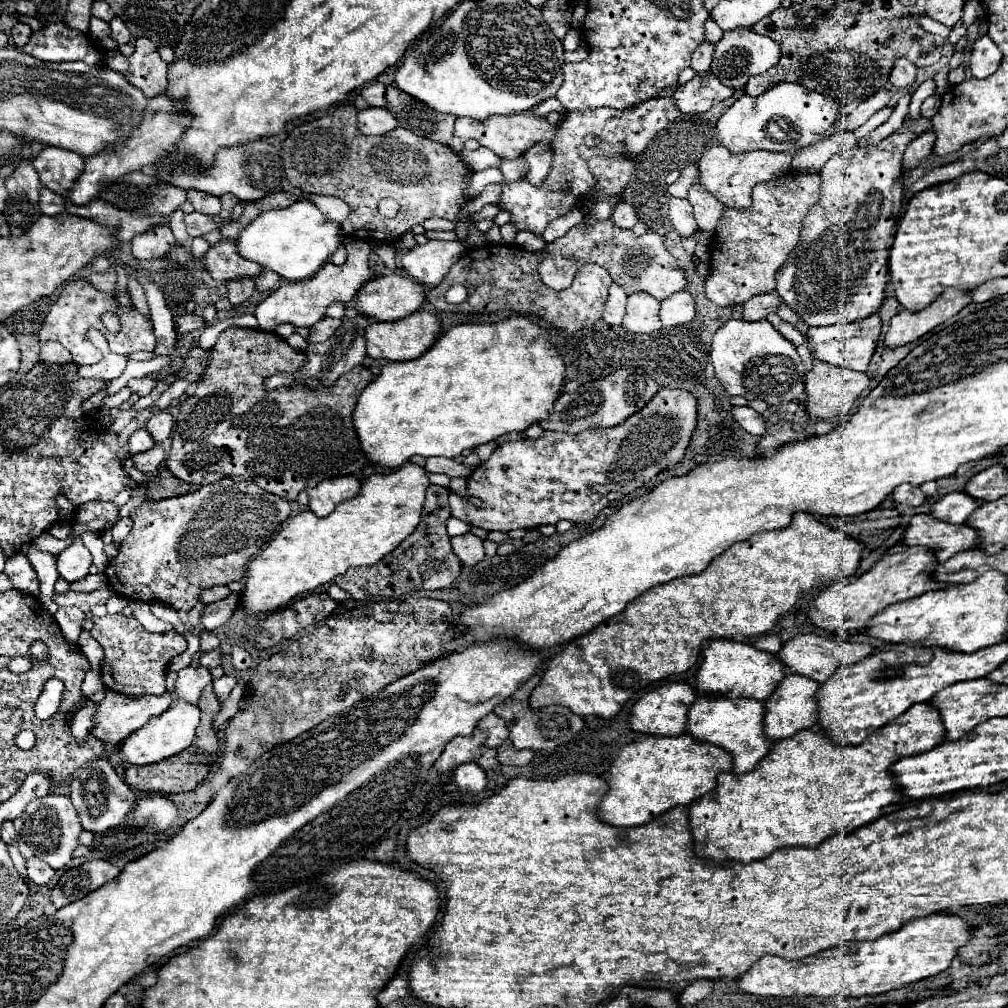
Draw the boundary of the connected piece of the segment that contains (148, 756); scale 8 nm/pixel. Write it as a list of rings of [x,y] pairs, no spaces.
[[[174,703],[174,707],[170,707],[170,711],[164,711],[162,715],[152,717],[142,729],[134,731],[132,735],[128,735],[122,741],[118,751],[126,757],[126,761],[130,765],[158,763],[158,761],[162,761],[166,757],[172,757],[172,755],[184,751],[194,741],[194,733],[196,733],[198,723],[200,723],[200,709],[196,705]]]

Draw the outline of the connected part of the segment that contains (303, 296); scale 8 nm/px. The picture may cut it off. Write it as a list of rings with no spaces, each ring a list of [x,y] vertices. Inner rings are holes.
[[[350,239],[350,247],[346,245],[346,249],[348,249],[348,257],[344,265],[326,263],[322,271],[312,275],[310,279],[296,283],[288,281],[280,285],[276,291],[272,291],[254,311],[254,317],[258,319],[258,327],[262,331],[274,331],[282,323],[290,323],[294,327],[312,327],[324,317],[330,303],[350,301],[356,295],[356,291],[362,287],[362,283],[374,277],[374,273],[368,267],[368,255],[372,253],[372,245],[362,239]]]

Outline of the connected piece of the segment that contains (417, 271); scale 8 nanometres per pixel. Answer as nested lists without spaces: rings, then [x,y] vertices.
[[[428,241],[426,245],[418,245],[404,253],[402,267],[414,281],[434,289],[444,281],[446,273],[460,259],[462,251],[464,247],[460,243]]]

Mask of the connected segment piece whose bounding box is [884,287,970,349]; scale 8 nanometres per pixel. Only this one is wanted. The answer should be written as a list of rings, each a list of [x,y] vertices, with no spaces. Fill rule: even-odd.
[[[954,287],[944,289],[942,295],[938,295],[928,307],[920,311],[900,311],[890,319],[888,331],[884,335],[884,347],[896,349],[902,345],[908,345],[922,335],[930,333],[934,327],[956,315],[962,307],[970,303],[968,295],[964,291],[958,291]]]

